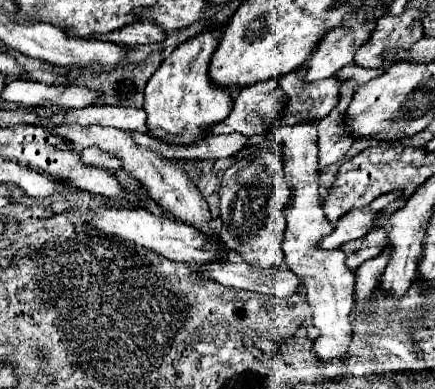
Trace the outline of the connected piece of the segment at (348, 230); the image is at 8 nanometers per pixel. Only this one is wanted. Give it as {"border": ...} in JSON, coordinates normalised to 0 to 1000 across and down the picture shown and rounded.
{"border":[[[903,491],[894,501],[876,501],[867,506],[848,532],[834,532],[834,537],[811,537],[802,542],[798,553],[789,553],[766,599],[761,604],[747,604],[747,614],[738,614],[738,635],[747,640],[779,640],[789,625],[798,620],[811,620],[811,614],[825,614],[844,599],[844,589],[853,584],[857,563],[867,558],[867,548],[894,527],[899,517],[908,517],[913,506],[922,506],[926,496],[922,491]]]}

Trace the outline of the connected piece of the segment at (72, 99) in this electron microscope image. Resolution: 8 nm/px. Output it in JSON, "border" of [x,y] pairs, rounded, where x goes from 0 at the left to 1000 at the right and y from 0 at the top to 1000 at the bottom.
{"border":[[[34,203],[11,213],[2,260],[30,260],[57,275],[200,275],[218,265],[218,234],[172,219],[136,224],[90,208]]]}

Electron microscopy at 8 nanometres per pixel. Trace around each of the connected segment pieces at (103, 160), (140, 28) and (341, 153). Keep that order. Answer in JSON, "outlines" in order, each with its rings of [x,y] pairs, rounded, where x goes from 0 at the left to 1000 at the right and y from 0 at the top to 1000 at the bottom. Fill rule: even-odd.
{"outlines":[[[[205,378],[205,383],[191,383],[182,393],[186,404],[186,419],[195,424],[214,424],[214,429],[232,429],[241,440],[269,440],[278,434],[278,414],[269,404],[260,404],[255,393],[246,388],[232,388],[232,383],[218,383],[218,378]]],[[[306,59],[297,69],[283,69],[278,80],[260,80],[251,90],[218,90],[223,100],[260,105],[260,111],[283,111],[283,116],[324,116],[324,111],[370,111],[379,105],[379,80],[370,69],[352,69],[352,59]]],[[[793,208],[784,219],[784,254],[779,270],[729,319],[729,337],[743,339],[743,355],[731,362],[733,373],[733,429],[747,434],[793,404],[802,378],[811,373],[811,352],[798,347],[779,321],[784,306],[802,275],[802,260],[816,239],[816,224],[807,224],[807,208]]]]}

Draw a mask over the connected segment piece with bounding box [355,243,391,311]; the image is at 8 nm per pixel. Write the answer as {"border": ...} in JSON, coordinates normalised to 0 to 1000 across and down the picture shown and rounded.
{"border":[[[890,625],[890,635],[880,640],[880,650],[871,650],[857,666],[844,666],[821,697],[821,728],[816,728],[816,784],[825,799],[844,799],[844,789],[853,784],[853,763],[857,748],[867,738],[867,717],[880,707],[890,676],[899,666],[899,630]]]}

